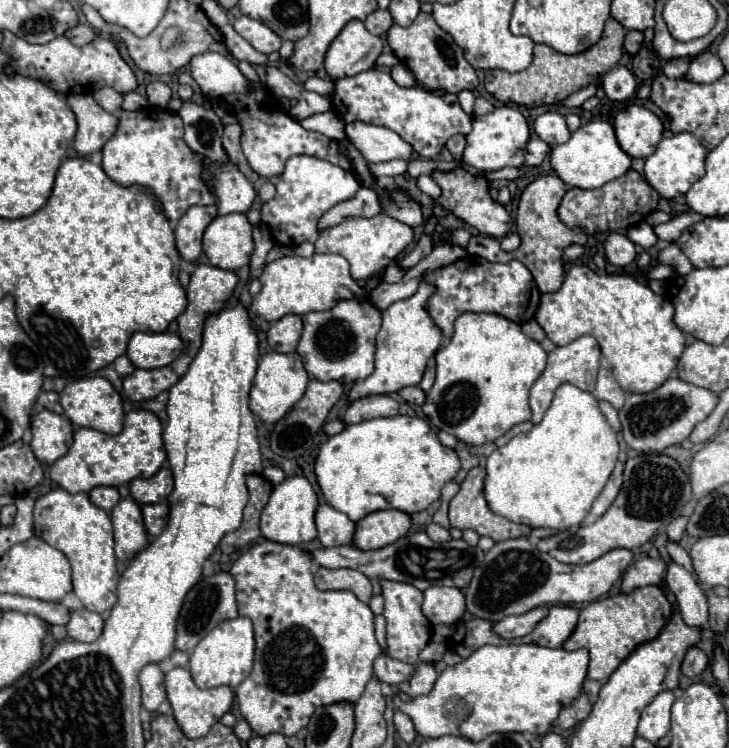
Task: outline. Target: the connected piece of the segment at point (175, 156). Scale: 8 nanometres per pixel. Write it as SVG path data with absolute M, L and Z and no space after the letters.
M160 109L122 111L116 133L102 147L102 169L118 185L150 187L164 205L164 215L178 221L188 207L214 205L210 187L202 183L202 159L186 147L184 125L178 113Z

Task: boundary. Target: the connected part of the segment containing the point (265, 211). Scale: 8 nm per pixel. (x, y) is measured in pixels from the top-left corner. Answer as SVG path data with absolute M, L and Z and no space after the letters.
M294 155L288 159L284 173L276 181L276 195L272 201L264 203L260 213L262 221L270 227L272 237L276 243L286 247L296 247L304 241L314 243L318 235L312 235L316 231L316 223L324 211L334 207L340 201L350 199L360 189L360 183L350 171L344 171L338 165L332 165L318 157L308 155Z

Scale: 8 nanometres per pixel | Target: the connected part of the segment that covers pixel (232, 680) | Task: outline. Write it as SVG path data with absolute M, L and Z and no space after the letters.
M236 617L230 621L220 623L214 631L210 631L192 651L190 655L190 673L194 683L200 689L212 689L220 685L236 687L240 685L252 671L254 663L254 627L252 621L246 617Z

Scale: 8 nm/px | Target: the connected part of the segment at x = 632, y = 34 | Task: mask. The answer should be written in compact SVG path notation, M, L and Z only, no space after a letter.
M628 31L626 33L626 39L624 39L624 49L630 53L630 55L636 55L640 51L640 45L644 41L644 33L642 31Z

